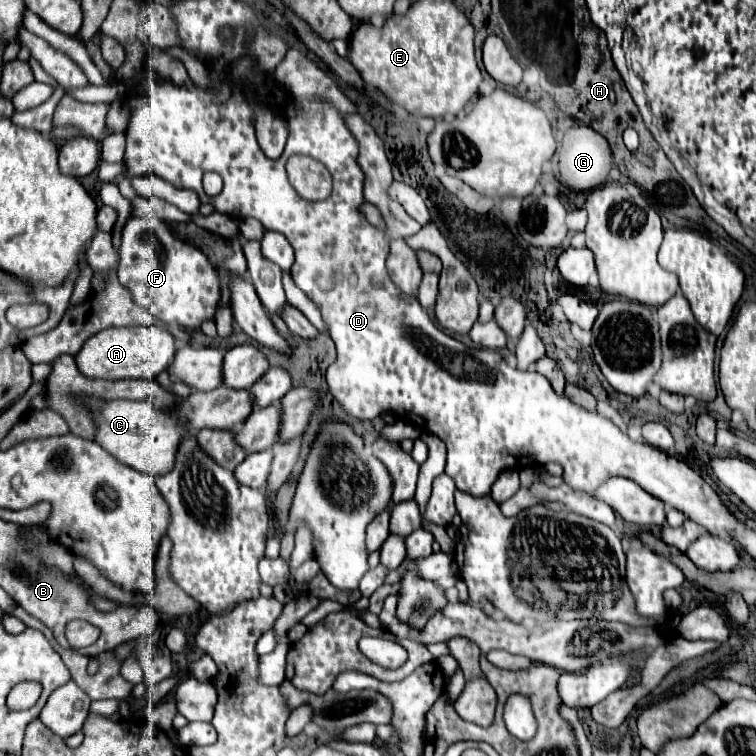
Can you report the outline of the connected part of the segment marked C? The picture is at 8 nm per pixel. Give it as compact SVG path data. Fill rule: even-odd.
M226 385L208 393L196 391L170 413L154 409L148 401L110 401L98 405L94 403L94 419L98 425L96 441L124 465L148 473L150 477L158 477L172 469L178 449L176 445L180 445L184 435L198 433L202 427L236 429L248 419L252 409L254 403L250 391L228 389Z

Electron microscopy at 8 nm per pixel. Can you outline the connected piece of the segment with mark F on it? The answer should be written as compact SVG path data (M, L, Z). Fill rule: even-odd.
M132 217L122 231L118 255L120 283L130 289L136 305L148 309L162 323L178 323L198 329L204 319L214 317L220 299L220 285L216 283L218 275L214 267L200 249L174 239L162 219Z

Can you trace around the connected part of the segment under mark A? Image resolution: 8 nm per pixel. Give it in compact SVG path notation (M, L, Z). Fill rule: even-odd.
M120 327L120 329L104 329L88 339L80 353L76 355L76 363L86 377L102 377L102 379L156 379L158 373L166 371L176 355L176 341L172 333L164 327Z

